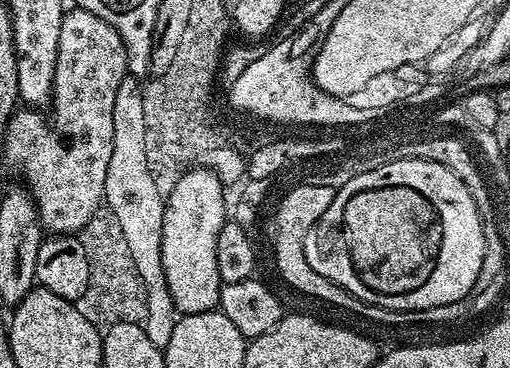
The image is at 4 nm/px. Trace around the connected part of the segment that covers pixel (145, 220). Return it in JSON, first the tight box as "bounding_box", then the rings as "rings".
{"bounding_box":[104,118,177,350],"rings":[[[129,118],[127,124],[114,124],[112,154],[107,166],[104,185],[104,203],[125,230],[127,242],[133,250],[133,259],[139,266],[138,273],[147,286],[149,326],[144,326],[151,344],[162,350],[169,344],[177,321],[177,309],[167,288],[166,274],[162,268],[162,234],[165,196],[155,184],[147,168],[146,124],[144,118]]]}

